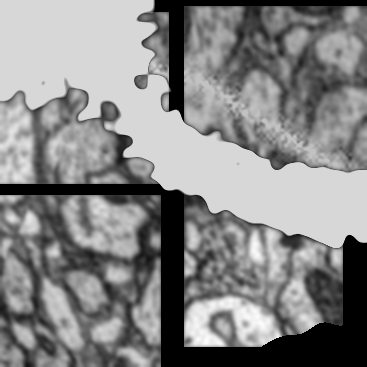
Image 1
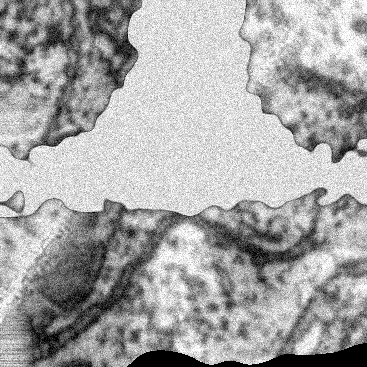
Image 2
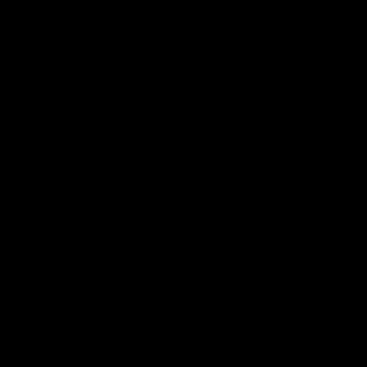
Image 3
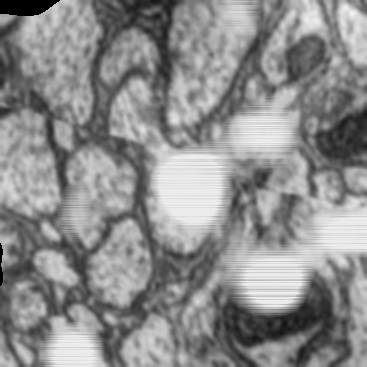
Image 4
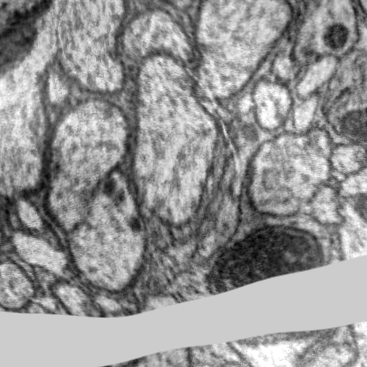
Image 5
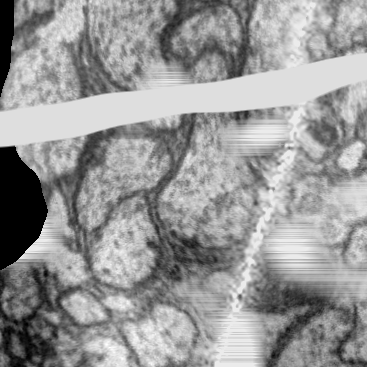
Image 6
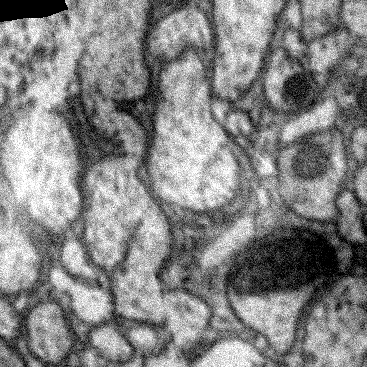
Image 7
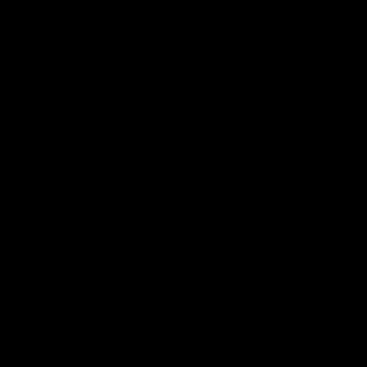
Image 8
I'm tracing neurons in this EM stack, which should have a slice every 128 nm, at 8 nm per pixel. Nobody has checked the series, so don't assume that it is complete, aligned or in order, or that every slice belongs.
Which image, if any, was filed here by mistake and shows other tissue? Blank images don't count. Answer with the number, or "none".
2

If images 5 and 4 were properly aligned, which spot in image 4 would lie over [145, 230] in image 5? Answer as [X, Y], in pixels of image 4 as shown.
[154, 264]

